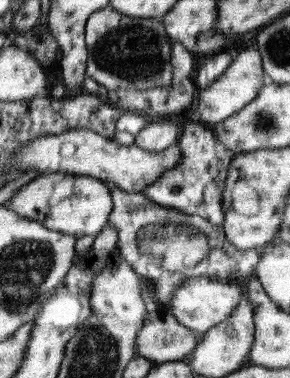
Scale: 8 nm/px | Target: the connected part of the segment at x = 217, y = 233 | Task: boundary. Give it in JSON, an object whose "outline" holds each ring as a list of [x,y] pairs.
{"outline":[[[111,186],[114,197],[114,211],[108,221],[117,231],[117,244],[121,259],[127,261],[141,279],[147,277],[155,287],[155,295],[160,307],[165,309],[171,305],[173,293],[190,277],[208,277],[225,284],[240,284],[248,281],[255,273],[260,259],[260,252],[248,252],[238,249],[227,240],[223,226],[214,225],[203,217],[185,214],[180,210],[165,208],[152,201],[145,193],[128,193],[119,187]]]}

